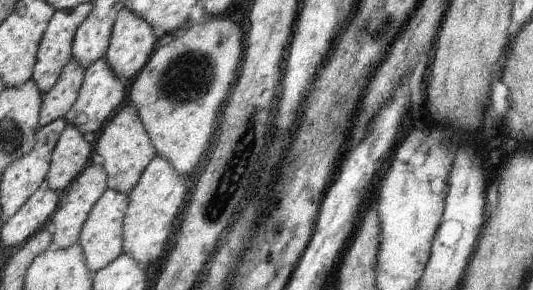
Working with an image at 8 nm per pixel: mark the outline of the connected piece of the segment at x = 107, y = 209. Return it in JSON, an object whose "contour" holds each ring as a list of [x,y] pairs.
{"contour":[[[108,188],[102,199],[95,204],[94,211],[90,213],[86,227],[82,229],[79,243],[85,250],[87,263],[93,272],[105,269],[124,254],[124,221],[130,201],[129,194]]]}

